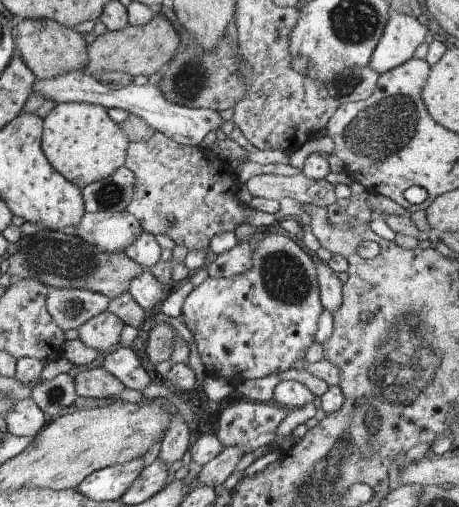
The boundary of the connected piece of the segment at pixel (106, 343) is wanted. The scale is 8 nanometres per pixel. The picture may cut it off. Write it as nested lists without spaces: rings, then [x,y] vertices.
[[[106,310],[80,326],[79,339],[84,346],[105,352],[118,344],[125,325],[118,316]]]

